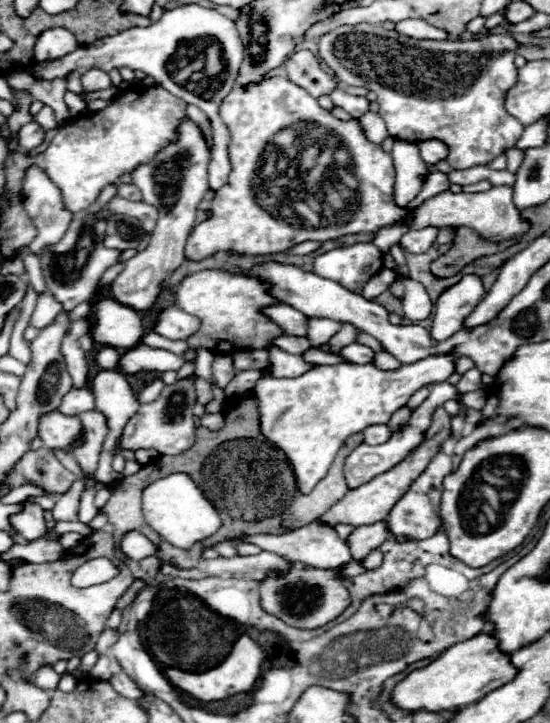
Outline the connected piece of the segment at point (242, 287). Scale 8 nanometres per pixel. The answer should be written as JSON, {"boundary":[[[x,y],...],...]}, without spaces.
{"boundary":[[[202,270],[202,272],[190,274],[180,282],[180,286],[176,290],[176,304],[184,312],[198,316],[202,322],[198,332],[186,340],[192,348],[208,348],[212,352],[260,350],[260,348],[268,348],[274,338],[284,334],[284,330],[280,330],[280,326],[276,326],[262,312],[264,306],[272,306],[272,304],[280,304],[280,302],[276,302],[276,298],[272,298],[272,294],[268,294],[268,290],[264,290],[264,286],[260,286],[260,282],[256,282],[256,278],[248,278],[248,274],[234,274],[234,272],[226,272],[226,270]]]}

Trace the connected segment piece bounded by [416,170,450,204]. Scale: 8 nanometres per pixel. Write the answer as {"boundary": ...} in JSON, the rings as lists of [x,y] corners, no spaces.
{"boundary":[[[434,170],[434,172],[428,176],[428,180],[426,180],[422,192],[416,196],[416,204],[424,202],[426,198],[436,196],[436,194],[448,190],[448,188],[450,188],[450,180],[448,180],[448,176],[446,176],[444,172],[440,172],[440,170]]]}

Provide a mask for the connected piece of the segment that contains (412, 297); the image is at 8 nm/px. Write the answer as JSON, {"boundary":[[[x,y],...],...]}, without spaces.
{"boundary":[[[404,280],[404,286],[406,286],[406,296],[402,300],[404,316],[410,318],[412,322],[426,320],[432,312],[432,300],[430,300],[428,292],[416,280]]]}

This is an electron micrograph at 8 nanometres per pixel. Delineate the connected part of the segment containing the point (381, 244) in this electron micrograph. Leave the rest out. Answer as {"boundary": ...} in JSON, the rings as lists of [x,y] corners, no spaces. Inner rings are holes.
{"boundary":[[[388,226],[388,228],[380,228],[380,230],[376,232],[372,244],[374,244],[376,248],[380,248],[382,254],[388,254],[390,248],[392,248],[394,244],[398,244],[400,238],[402,238],[402,234],[408,232],[408,230],[410,230],[410,228],[406,228],[406,226]]]}

